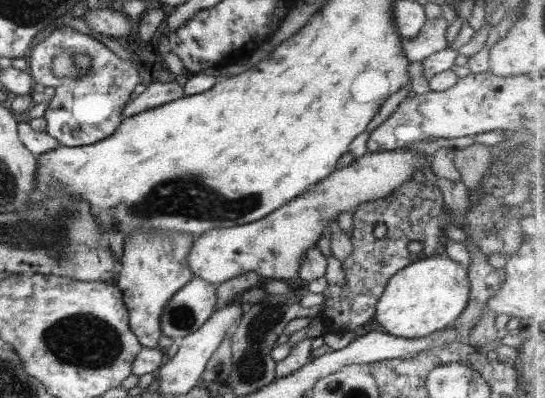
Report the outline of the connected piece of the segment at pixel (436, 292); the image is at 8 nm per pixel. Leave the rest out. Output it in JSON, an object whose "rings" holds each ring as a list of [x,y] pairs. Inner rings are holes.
{"rings":[[[431,256],[410,264],[387,283],[376,304],[375,322],[396,337],[421,338],[453,326],[467,306],[470,294],[468,273],[461,263],[449,256]]]}

